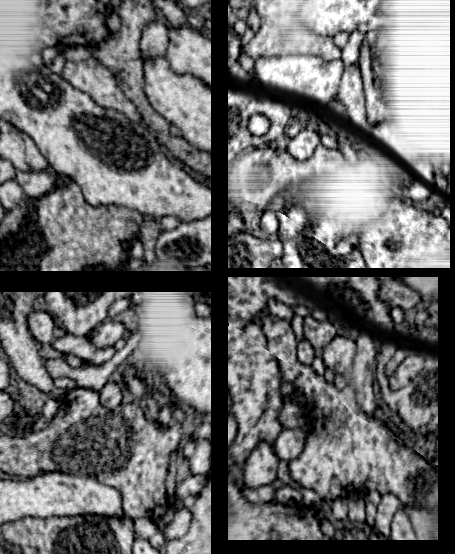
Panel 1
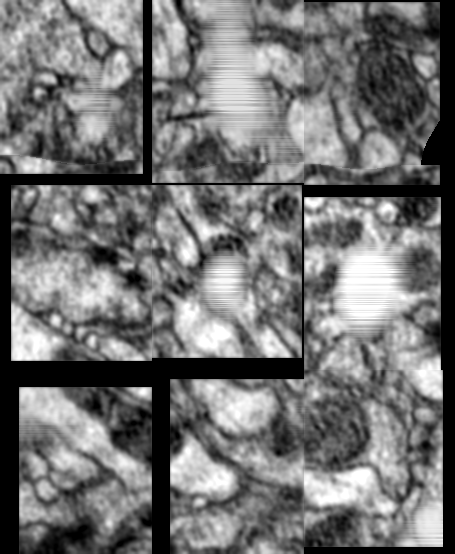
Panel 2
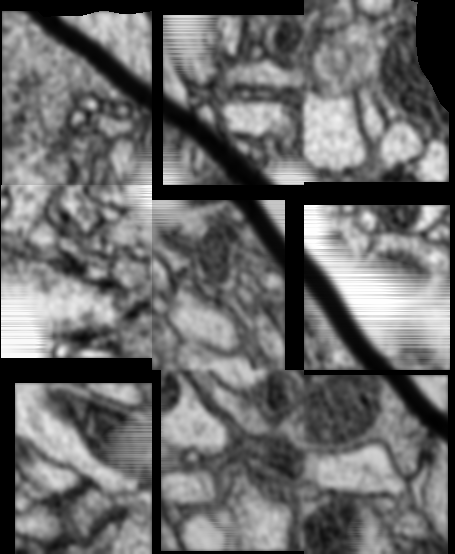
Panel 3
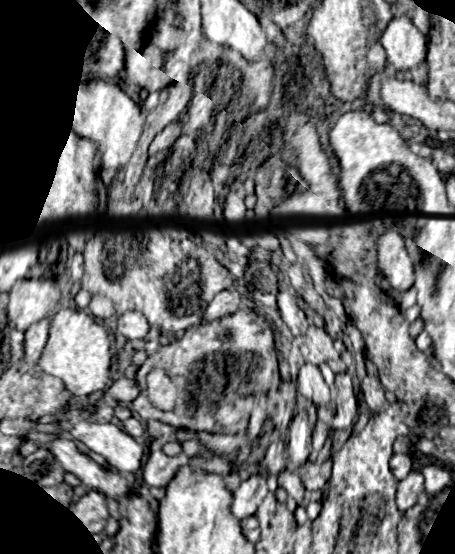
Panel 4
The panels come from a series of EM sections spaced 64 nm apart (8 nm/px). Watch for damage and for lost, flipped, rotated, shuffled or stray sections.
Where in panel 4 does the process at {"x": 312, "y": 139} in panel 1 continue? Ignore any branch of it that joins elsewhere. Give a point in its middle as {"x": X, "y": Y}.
{"x": 132, "y": 323}

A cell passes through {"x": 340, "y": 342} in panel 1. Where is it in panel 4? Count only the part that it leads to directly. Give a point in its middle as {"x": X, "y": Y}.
{"x": 299, "y": 438}

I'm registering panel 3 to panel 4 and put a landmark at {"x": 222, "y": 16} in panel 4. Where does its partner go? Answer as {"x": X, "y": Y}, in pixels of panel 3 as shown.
{"x": 371, "y": 471}

